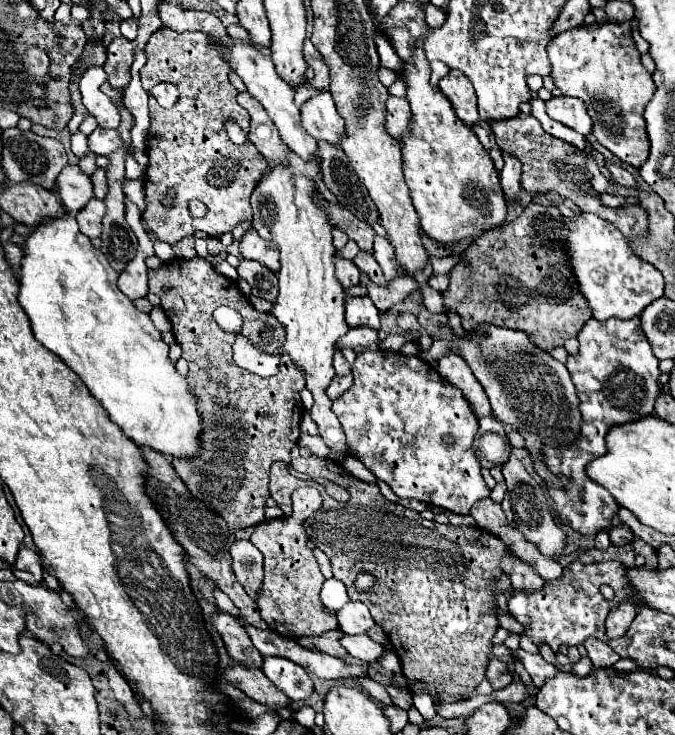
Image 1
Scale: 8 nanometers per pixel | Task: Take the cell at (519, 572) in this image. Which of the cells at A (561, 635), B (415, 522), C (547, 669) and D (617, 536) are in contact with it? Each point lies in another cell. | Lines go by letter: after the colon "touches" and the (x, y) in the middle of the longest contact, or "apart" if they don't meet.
A: touches (530, 591)
B: touches (504, 571)
C: apart
D: apart

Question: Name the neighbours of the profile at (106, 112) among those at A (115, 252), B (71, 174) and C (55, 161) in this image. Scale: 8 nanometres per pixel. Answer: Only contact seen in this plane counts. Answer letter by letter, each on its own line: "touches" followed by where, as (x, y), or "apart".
A: touches (112, 102)
B: apart
C: apart

